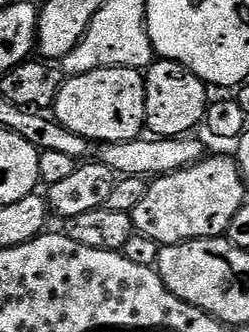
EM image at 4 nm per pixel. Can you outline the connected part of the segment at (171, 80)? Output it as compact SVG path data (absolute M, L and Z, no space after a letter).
M158 58L149 64L144 72L145 76L145 125L148 134L153 137L162 139L175 139L178 137L188 136L196 127L200 128L205 121L205 113L207 104L210 102L211 96L207 92L207 84L200 77L189 71L181 63L176 63L170 59Z

